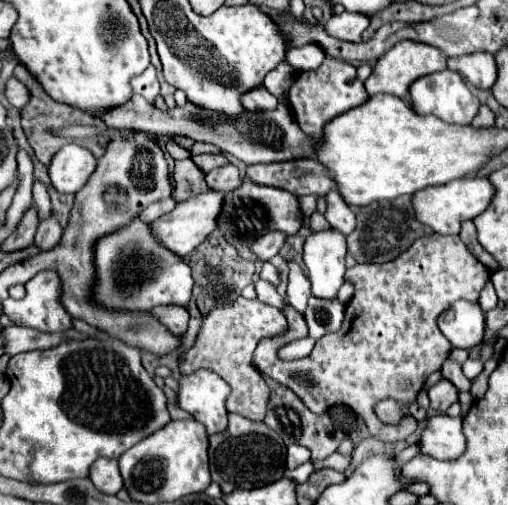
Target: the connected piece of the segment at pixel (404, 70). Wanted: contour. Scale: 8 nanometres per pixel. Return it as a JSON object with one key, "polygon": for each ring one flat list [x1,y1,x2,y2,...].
{"polygon":[[403,40,377,60,373,74,365,80,365,90,367,90,367,94,385,92,385,94,397,94,399,98,403,98,409,94,409,88,417,78,423,78,427,74,433,74,433,72,439,72,445,68,447,68,447,58,437,48,421,44,421,42]]}

